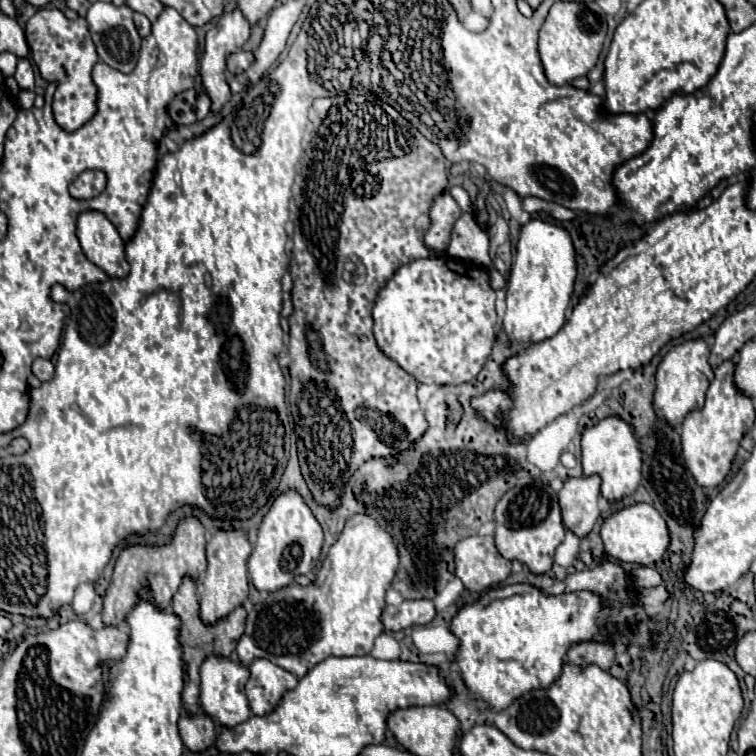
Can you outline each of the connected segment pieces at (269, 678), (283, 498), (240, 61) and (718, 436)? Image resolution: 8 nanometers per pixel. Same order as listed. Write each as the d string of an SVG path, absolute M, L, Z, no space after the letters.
M263 658L253 660L249 672L251 676L245 686L245 692L255 716L267 716L269 712L273 712L281 696L297 686L297 678L291 672Z
M295 490L281 494L265 514L259 528L255 552L251 552L249 558L249 576L253 586L259 592L275 592L293 584L295 576L315 570L321 556L321 546L323 530L311 510L305 506L303 498Z
M239 50L239 52L235 52L233 56L229 56L229 60L227 60L227 70L229 70L231 74L239 74L239 72L245 72L253 62L255 62L255 56L253 56L251 52Z
M723 362L715 368L715 378L709 384L707 398L703 410L689 412L681 426L681 450L689 472L693 474L695 482L701 488L715 488L719 486L727 474L731 472L733 458L739 450L739 442L745 434L749 434L755 422L755 408L751 398L743 396L733 384L733 362Z

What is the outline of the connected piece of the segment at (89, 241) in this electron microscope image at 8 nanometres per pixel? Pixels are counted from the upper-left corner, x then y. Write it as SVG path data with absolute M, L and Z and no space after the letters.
M83 212L77 220L77 236L85 256L109 278L125 278L129 274L125 244L103 214Z

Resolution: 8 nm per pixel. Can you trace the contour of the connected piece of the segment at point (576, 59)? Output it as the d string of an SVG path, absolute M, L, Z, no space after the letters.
M595 2L553 4L539 32L539 54L541 54L541 62L545 66L545 74L549 82L555 86L565 86L571 80L585 76L597 64L605 34L607 34L607 20Z

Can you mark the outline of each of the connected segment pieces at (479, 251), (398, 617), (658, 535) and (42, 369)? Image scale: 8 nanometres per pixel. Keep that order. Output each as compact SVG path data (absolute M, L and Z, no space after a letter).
M465 212L455 222L447 254L453 258L471 260L483 268L493 268L493 260L489 256L489 236L487 230L477 224L475 214Z
M407 600L399 606L385 606L381 622L387 632L399 632L413 626L429 624L435 618L435 606L431 600Z
M633 504L615 514L611 514L601 528L601 538L605 544L605 552L617 562L643 564L653 566L663 558L669 548L669 530L661 514L651 504Z
M37 358L37 360L33 362L33 374L35 374L41 382L47 382L47 380L53 378L55 368L53 368L53 364L51 364L49 360L45 360L45 358Z

